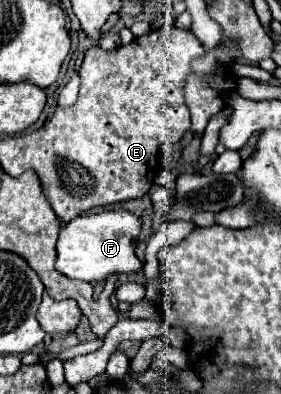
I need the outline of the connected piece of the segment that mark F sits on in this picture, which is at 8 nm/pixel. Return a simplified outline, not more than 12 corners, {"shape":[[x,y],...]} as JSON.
{"shape":[[126,210],[70,220],[56,270],[84,282],[136,272],[142,220]]}

